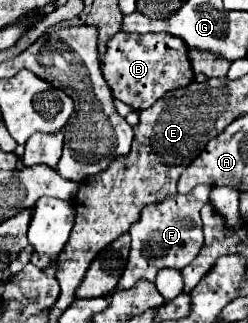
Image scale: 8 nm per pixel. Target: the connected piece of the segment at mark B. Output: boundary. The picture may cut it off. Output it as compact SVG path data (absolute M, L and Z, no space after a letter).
M115 33L107 43L103 57L103 75L109 81L113 97L129 105L133 111L151 107L161 95L177 87L185 87L193 81L193 69L187 59L187 47L183 39L169 33Z

